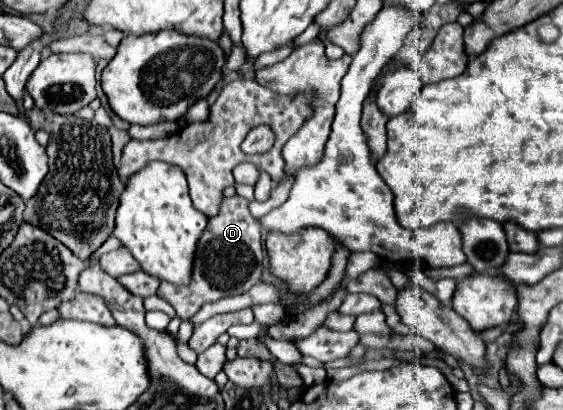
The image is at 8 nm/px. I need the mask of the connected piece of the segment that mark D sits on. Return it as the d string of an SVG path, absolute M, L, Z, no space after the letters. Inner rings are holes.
M236 195L224 197L220 203L220 211L208 219L208 225L196 243L192 281L186 287L162 281L158 295L164 297L176 309L180 319L188 319L208 301L218 301L222 297L246 293L252 285L260 281L260 273L262 273L260 223L250 215L248 199Z

